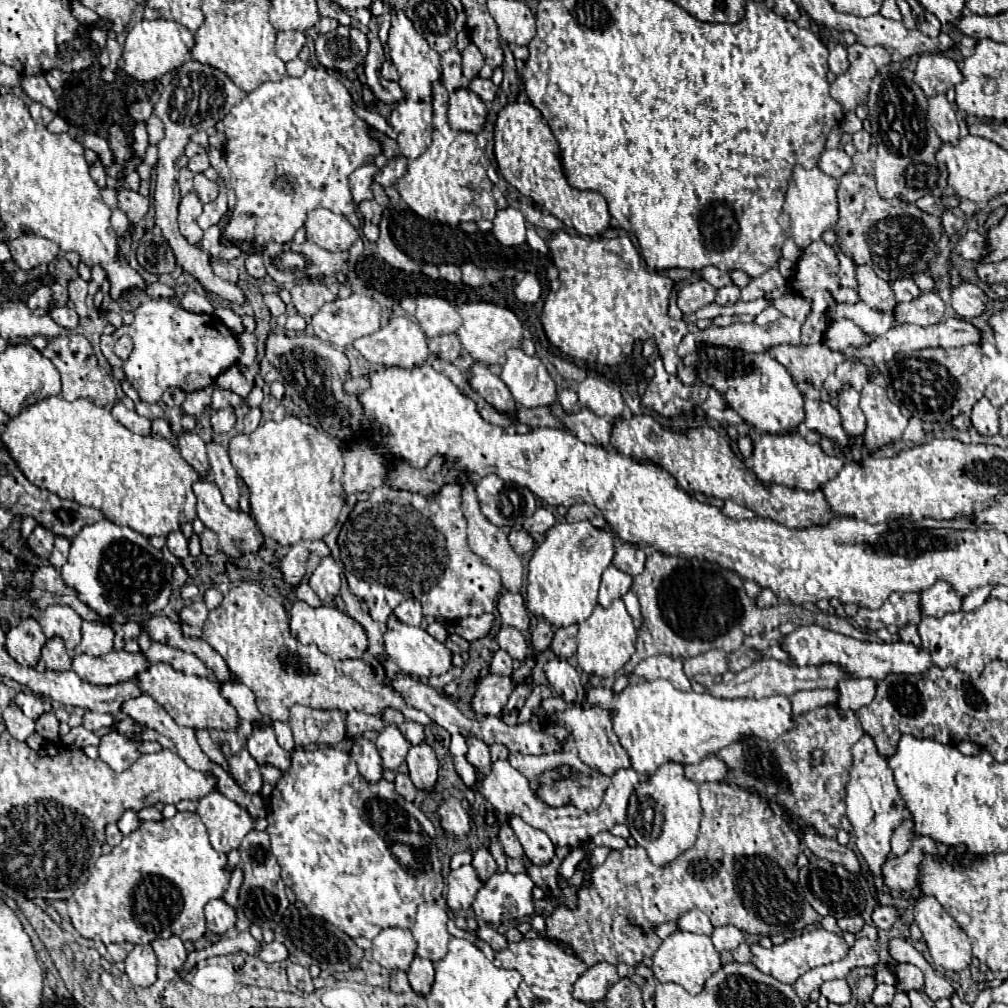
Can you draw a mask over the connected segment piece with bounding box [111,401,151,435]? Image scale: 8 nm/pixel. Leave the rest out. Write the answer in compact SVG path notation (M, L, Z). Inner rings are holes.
M121 401L113 405L111 415L113 415L123 427L127 427L127 429L133 431L133 433L139 433L139 435L149 435L149 433L151 433L151 421L149 421L147 417L137 415L137 411L129 411Z

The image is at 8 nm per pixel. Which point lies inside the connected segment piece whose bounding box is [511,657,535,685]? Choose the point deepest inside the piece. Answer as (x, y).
(524, 671)

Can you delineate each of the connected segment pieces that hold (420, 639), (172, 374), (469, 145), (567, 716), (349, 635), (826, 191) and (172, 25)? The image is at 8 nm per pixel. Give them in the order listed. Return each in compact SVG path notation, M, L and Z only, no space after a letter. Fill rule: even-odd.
M389 617L389 621L387 621L385 651L387 651L387 657L401 667L403 673L411 673L411 675L417 675L417 677L441 675L441 673L447 673L453 667L451 651L445 647L445 643L439 643L437 639L433 639L421 627L405 625L405 623L401 623L395 617Z
M171 299L143 301L133 315L135 321L131 325L123 325L111 335L101 335L101 353L111 367L121 367L125 371L127 381L147 403L157 403L169 387L181 387L185 393L205 389L241 357L235 335L215 315L185 311ZM121 335L133 339L133 351L127 361L121 361L113 353L113 345Z
M441 83L433 85L433 135L427 151L407 161L407 175L397 181L401 199L423 219L457 225L461 221L479 221L495 217L493 183L487 177L489 159L479 149L473 133L453 131L447 123L449 93Z
M591 707L587 711L577 711L577 709L569 709L569 711L563 711L563 713L557 713L559 721L571 731L575 743L577 743L577 751L579 751L579 759L597 769L599 773L603 775L613 775L617 769L627 769L631 767L631 761L629 761L629 755L627 751L619 745L615 733L613 733L613 727L611 727L611 719L609 719L609 713L599 709L599 707Z
M287 601L287 611L291 613L291 631L297 635L299 643L315 643L321 653L333 657L333 659L361 659L367 651L367 633L363 631L363 625L357 623L353 617L329 607L321 605L317 609L309 607L303 601Z
M795 167L793 169L793 177L787 189L787 199L783 205L783 211L789 213L791 217L791 237L797 243L797 247L805 249L809 243L819 241L823 231L835 229L837 223L838 207L837 207L837 181L829 175L825 175L821 169L803 169L803 167Z
M155 19L155 21L139 21L125 39L123 47L123 69L137 81L155 81L165 73L173 73L189 59L189 49L181 41L179 25L175 21L167 19Z

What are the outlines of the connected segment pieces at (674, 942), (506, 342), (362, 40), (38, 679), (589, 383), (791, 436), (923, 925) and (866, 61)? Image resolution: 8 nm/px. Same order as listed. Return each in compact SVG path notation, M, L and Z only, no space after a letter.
M675 931L671 933L655 951L653 955L653 977L659 983L677 983L681 985L687 993L697 995L703 991L705 981L721 969L721 961L719 961L719 951L713 947L711 939L707 935L697 935L697 933L689 933L689 931Z
M465 303L459 307L459 315L463 317L463 325L459 327L457 335L463 349L483 365L503 365L505 351L511 347L521 347L523 341L523 327L513 311L493 305L493 303Z
M339 25L335 31L319 35L315 41L317 61L327 69L349 71L363 63L367 55L367 35L355 27Z
M23 667L23 675L21 675L21 685L29 687L33 693L41 693L43 697L49 697L53 701L59 701L61 705L73 705L73 707L83 707L83 709L89 709L89 711L99 711L99 713L117 713L121 709L121 705L135 697L135 695L143 695L141 687L135 683L135 679L129 679L129 681L123 681L123 683L117 683L117 685L91 685L87 681L83 681L75 671L65 671L65 673L59 673L59 671L45 671L45 673L37 673L33 667Z
M587 377L579 385L577 395L579 395L581 405L587 407L587 409L591 409L599 417L615 419L615 417L619 417L619 413L625 407L619 389L613 389L607 383L595 379L595 377Z
M763 433L761 437L755 439L755 449L751 459L753 459L753 471L761 483L785 485L791 489L803 489L807 493L821 489L823 483L833 479L843 467L843 461L839 457L825 455L819 445L809 445L805 437L799 433L787 433L787 435Z
M935 897L915 903L915 923L929 947L933 963L943 969L963 971L971 963L971 943L965 931L943 911Z
M861 43L847 47L847 53L851 67L831 85L831 97L841 103L843 111L855 111L857 105L867 103L869 83L875 77L877 67L891 61L891 55L883 47L865 47Z

